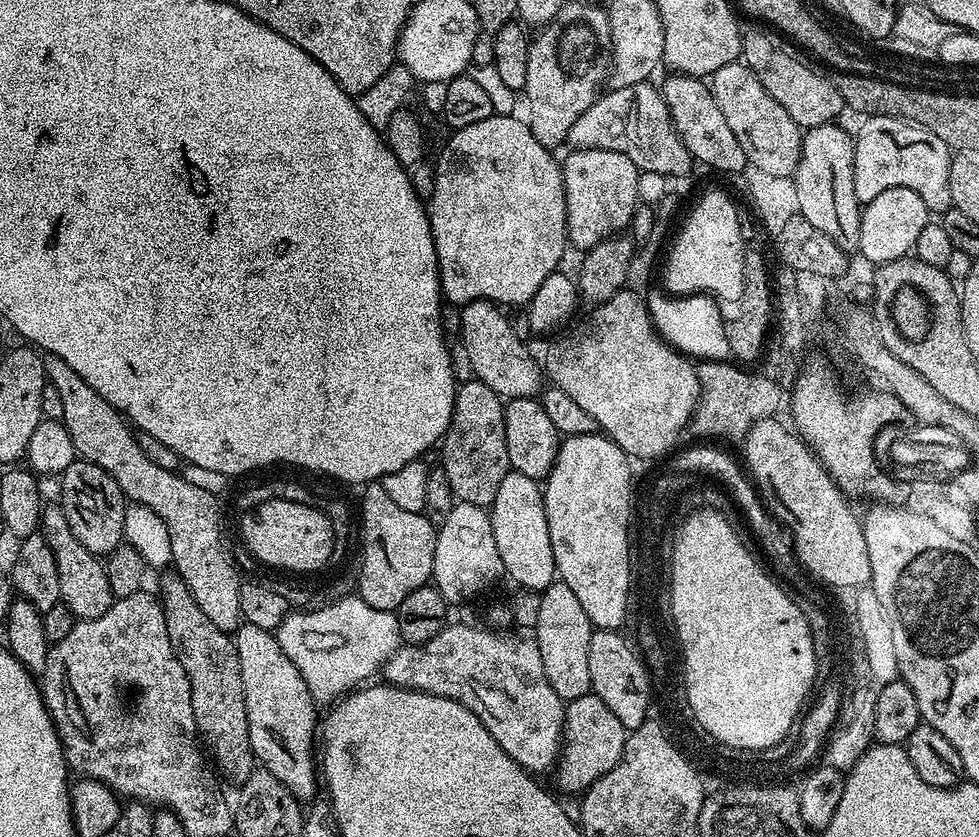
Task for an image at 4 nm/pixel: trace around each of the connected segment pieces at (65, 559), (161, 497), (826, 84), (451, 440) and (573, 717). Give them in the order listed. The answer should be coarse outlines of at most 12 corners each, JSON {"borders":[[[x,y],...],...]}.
{"borders":[[[45,507],[39,531],[54,550],[63,607],[102,618],[114,599],[104,564],[63,508]],[[62,358],[79,459],[166,522],[172,564],[202,614],[235,633],[242,577],[220,533],[217,493],[162,470],[137,433]],[[768,26],[745,27],[742,60],[802,130],[846,105],[835,79]],[[456,390],[440,460],[459,503],[487,509],[510,470],[505,401]],[[594,694],[567,701],[556,784],[583,794],[626,730]]]}

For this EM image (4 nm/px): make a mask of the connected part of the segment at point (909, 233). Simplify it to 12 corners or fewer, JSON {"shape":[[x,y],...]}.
{"shape":[[884,190],[863,205],[859,255],[903,260],[929,222],[914,190]]}

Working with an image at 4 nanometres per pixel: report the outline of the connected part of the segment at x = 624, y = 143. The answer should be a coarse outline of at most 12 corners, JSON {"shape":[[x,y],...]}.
{"shape":[[661,89],[597,96],[573,149],[626,154],[644,174],[694,167]]}

